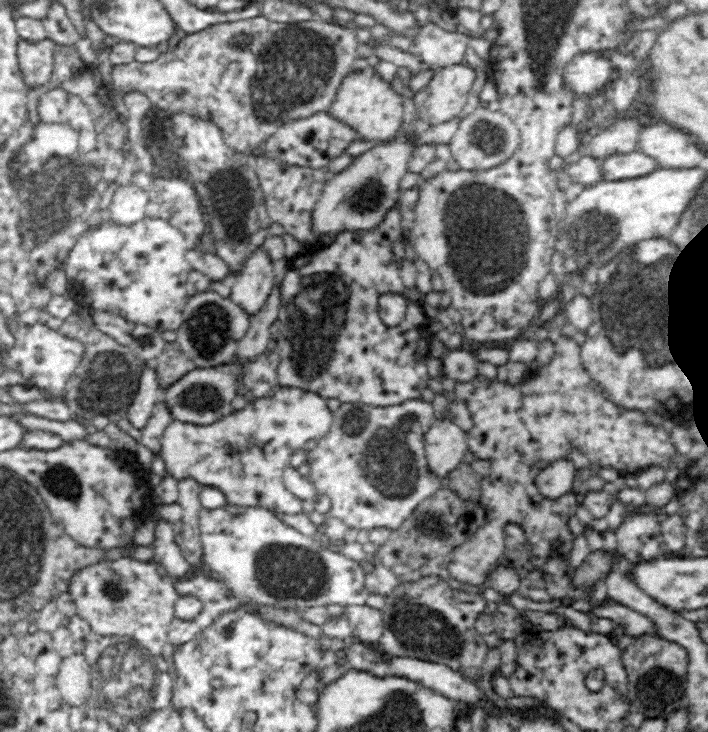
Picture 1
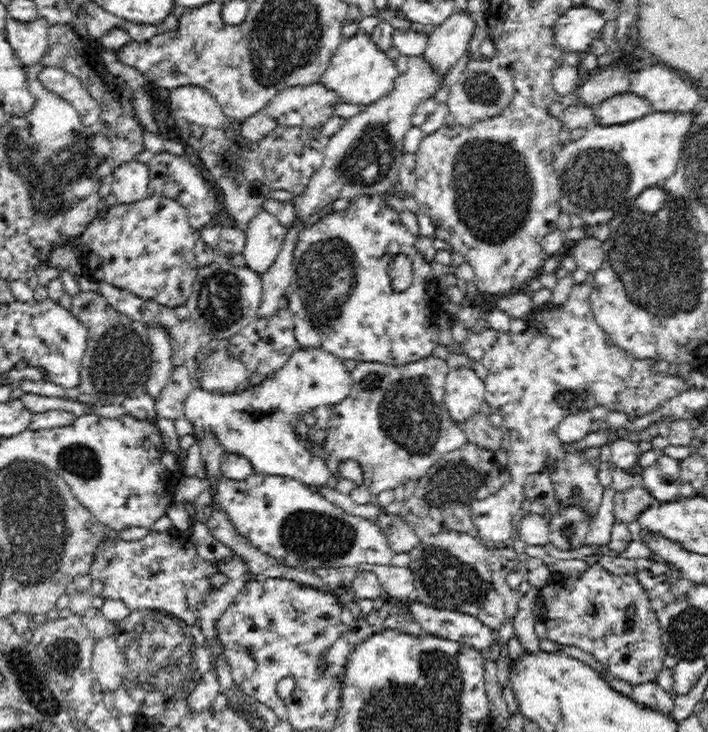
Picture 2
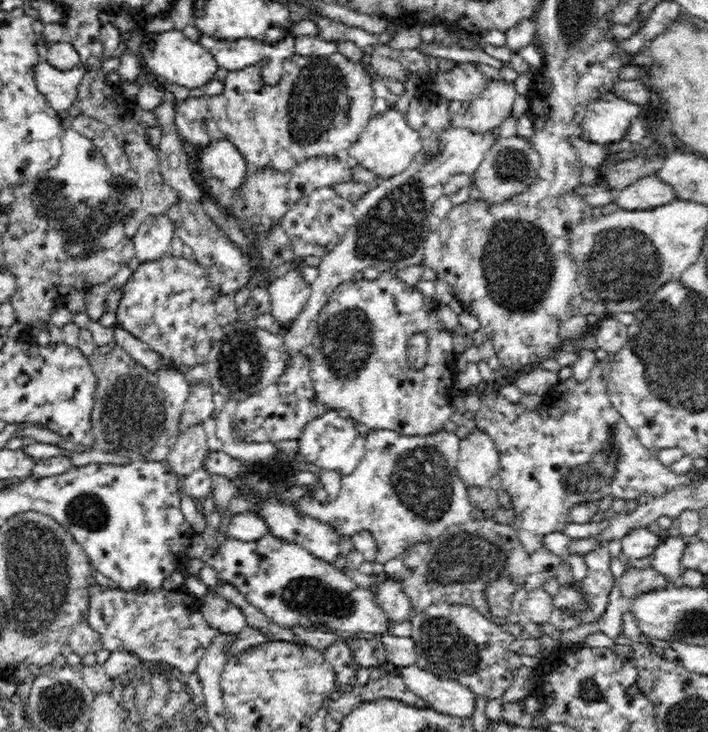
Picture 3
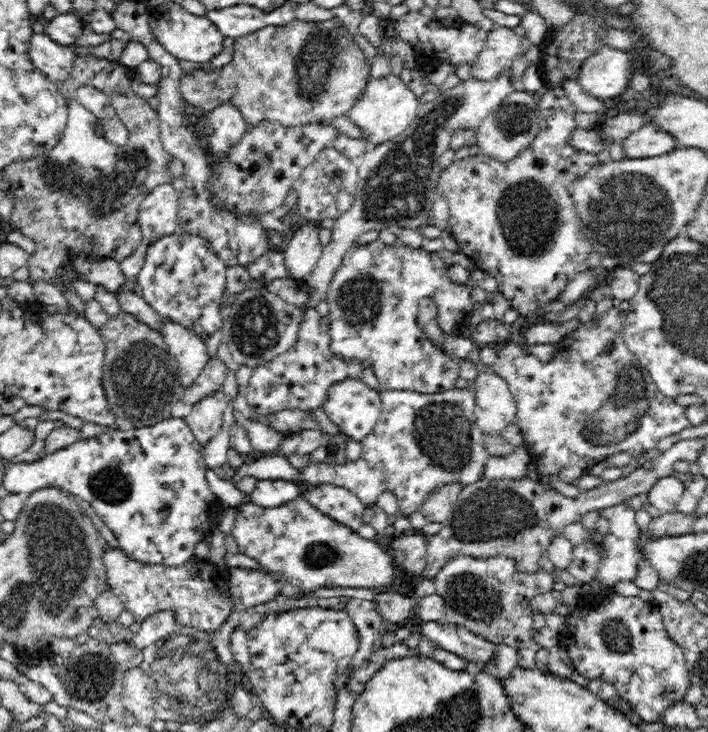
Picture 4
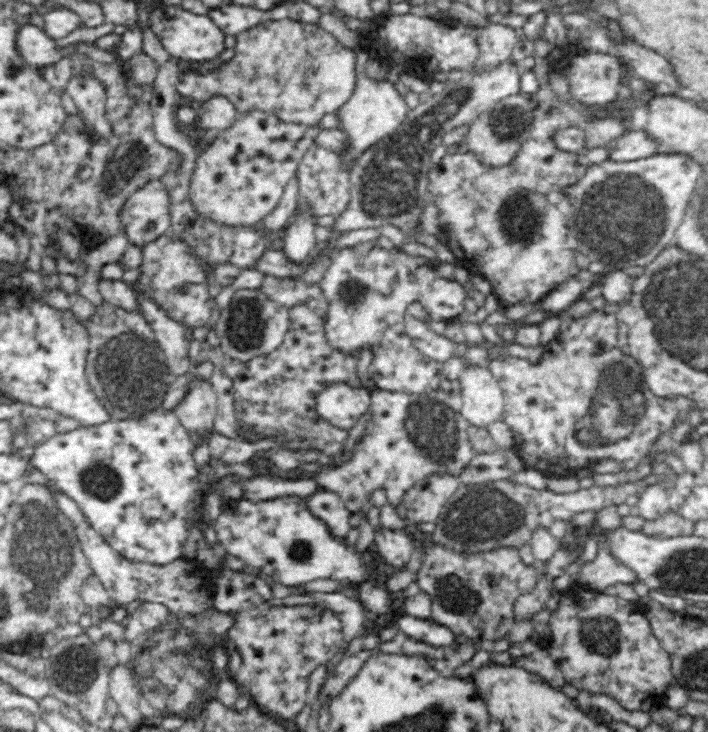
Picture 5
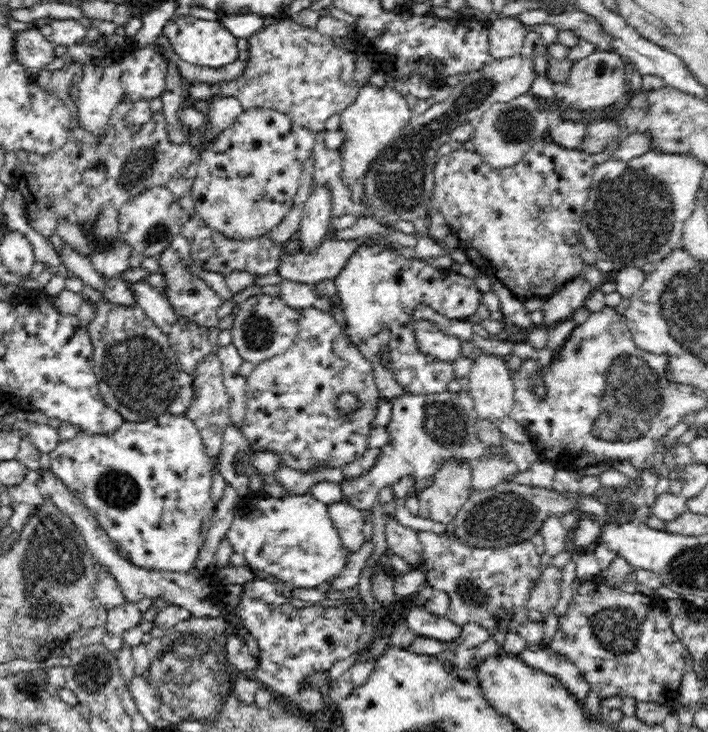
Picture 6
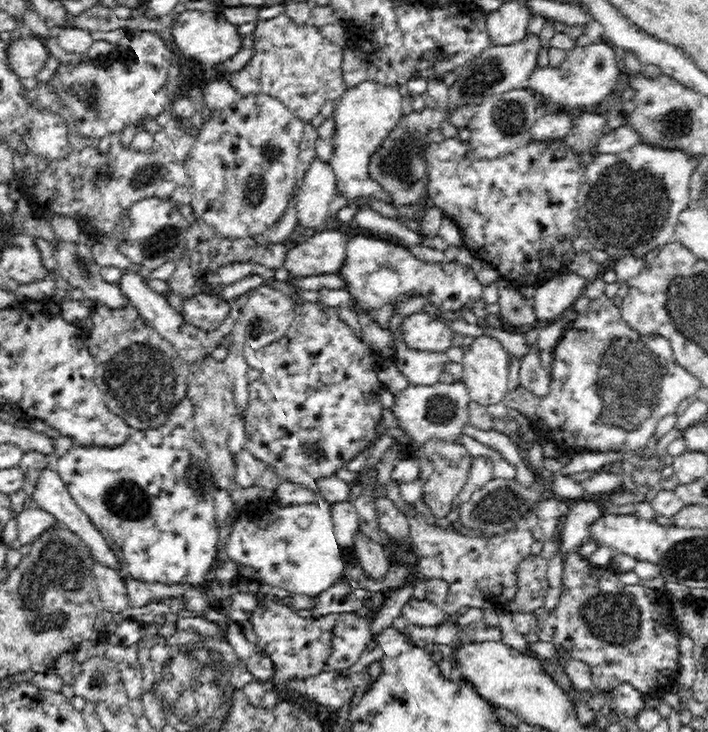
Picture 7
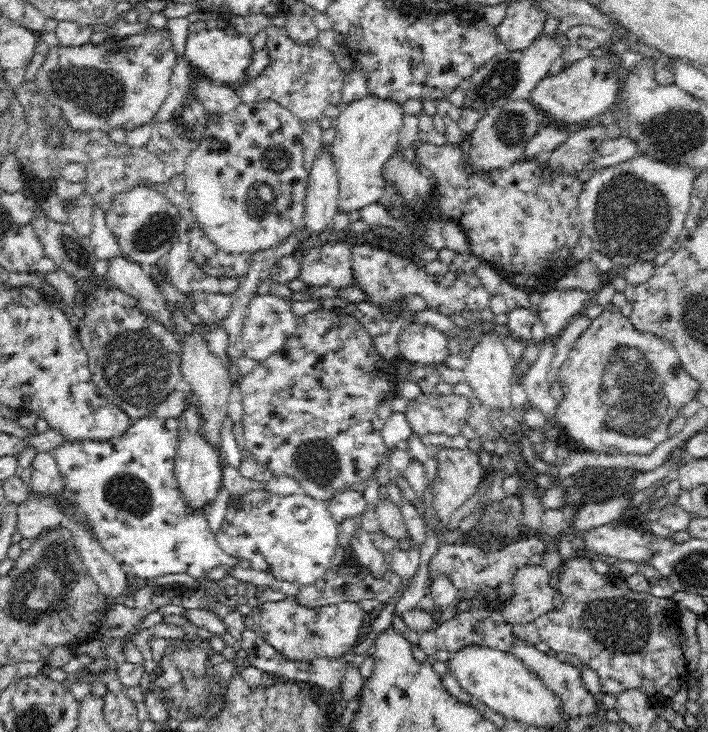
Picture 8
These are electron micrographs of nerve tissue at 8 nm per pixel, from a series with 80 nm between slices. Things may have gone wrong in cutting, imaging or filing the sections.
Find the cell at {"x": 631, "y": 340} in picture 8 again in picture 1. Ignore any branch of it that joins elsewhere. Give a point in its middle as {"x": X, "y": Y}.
{"x": 523, "y": 429}

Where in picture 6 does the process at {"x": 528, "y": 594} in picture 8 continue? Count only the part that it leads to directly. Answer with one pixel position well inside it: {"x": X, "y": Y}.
{"x": 542, "y": 602}

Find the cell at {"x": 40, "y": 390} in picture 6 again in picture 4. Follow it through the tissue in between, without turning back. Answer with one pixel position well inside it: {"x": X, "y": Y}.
{"x": 58, "y": 361}

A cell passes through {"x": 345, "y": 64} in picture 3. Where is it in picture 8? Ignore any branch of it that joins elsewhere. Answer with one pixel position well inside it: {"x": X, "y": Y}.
{"x": 306, "y": 78}

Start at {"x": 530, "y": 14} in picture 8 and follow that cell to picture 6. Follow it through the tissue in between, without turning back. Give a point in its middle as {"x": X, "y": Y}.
{"x": 506, "y": 37}

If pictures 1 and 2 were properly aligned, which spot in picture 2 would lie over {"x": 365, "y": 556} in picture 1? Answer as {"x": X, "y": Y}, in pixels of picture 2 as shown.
{"x": 390, "y": 517}

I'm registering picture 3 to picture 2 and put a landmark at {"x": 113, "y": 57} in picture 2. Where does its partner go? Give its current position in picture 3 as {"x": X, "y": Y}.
{"x": 146, "y": 111}

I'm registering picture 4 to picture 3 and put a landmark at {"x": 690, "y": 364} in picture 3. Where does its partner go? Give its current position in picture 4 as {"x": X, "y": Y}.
{"x": 703, "y": 310}

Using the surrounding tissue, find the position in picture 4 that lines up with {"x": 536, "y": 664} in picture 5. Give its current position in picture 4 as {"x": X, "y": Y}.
{"x": 552, "y": 663}

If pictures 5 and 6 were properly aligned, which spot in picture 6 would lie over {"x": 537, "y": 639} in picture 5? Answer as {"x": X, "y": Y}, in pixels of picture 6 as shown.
{"x": 553, "y": 637}

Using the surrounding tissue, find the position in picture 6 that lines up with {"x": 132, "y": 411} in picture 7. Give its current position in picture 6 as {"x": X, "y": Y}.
{"x": 128, "y": 402}

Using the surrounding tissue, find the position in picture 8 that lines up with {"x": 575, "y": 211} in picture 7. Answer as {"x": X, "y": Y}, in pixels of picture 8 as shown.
{"x": 579, "y": 220}

